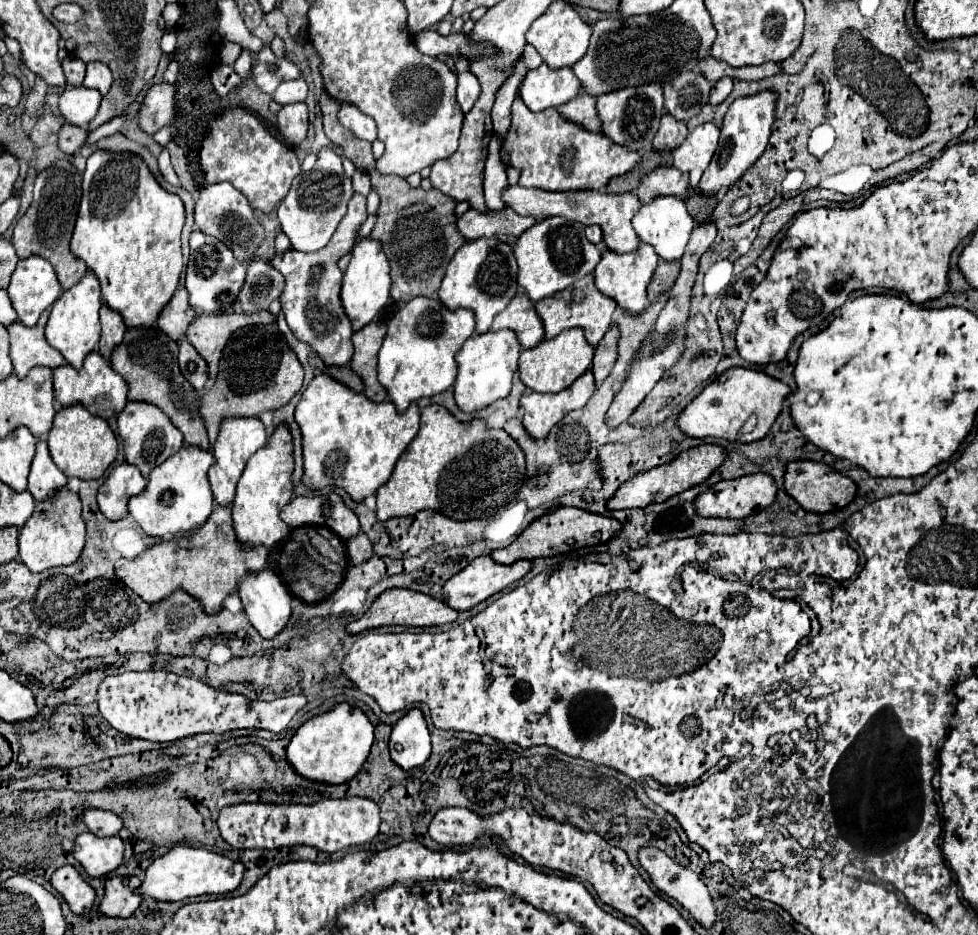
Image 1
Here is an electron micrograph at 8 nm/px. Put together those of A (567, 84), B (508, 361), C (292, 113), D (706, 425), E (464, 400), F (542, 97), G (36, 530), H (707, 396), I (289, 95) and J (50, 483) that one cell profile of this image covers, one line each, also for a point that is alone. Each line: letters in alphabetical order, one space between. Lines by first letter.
A F
B E
C
D H
G
I
J

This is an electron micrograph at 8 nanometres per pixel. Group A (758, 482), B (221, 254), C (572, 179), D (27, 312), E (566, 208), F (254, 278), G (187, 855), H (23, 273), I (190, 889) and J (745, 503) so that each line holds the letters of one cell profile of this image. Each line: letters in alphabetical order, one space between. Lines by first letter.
A J
B
C
D H
E
F
G I

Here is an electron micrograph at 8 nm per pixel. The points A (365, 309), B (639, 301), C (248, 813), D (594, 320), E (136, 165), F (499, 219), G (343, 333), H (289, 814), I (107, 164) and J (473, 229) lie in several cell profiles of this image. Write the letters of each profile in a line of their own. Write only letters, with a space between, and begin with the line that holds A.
A
B
C H
D
E I
F J
G

